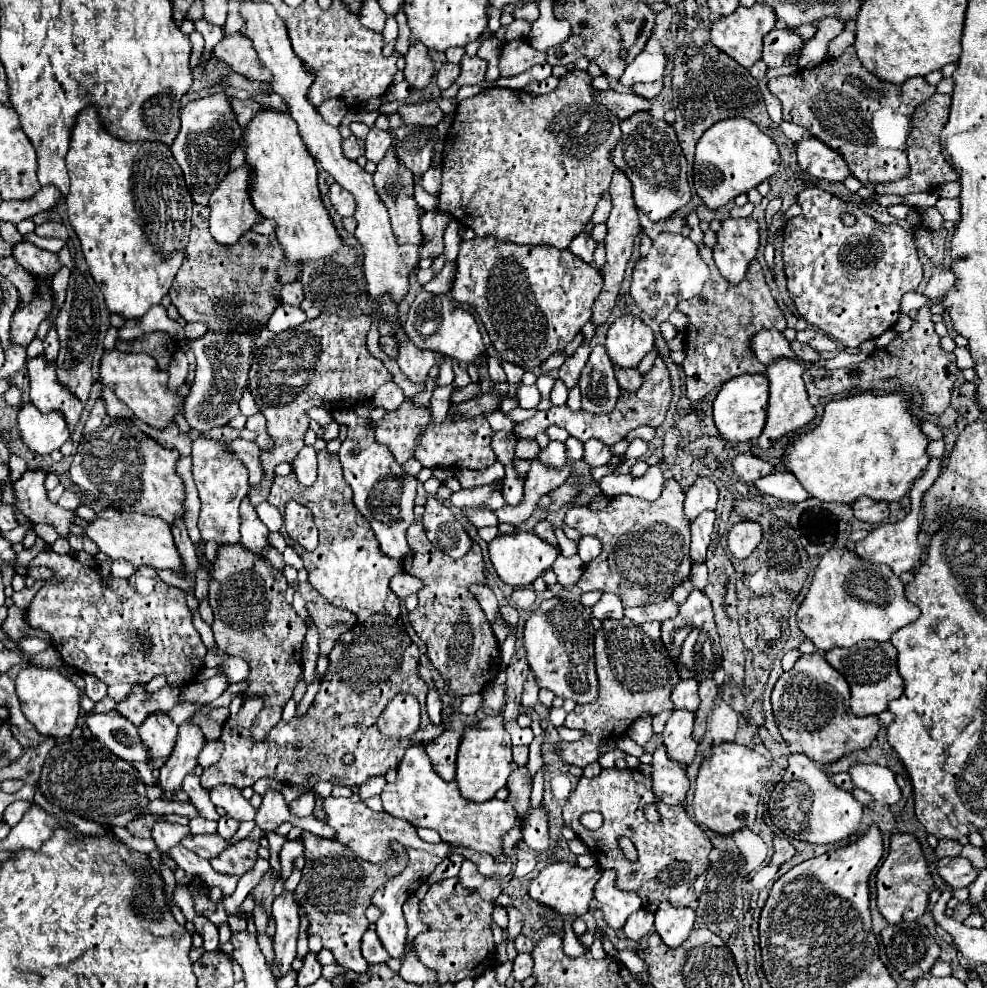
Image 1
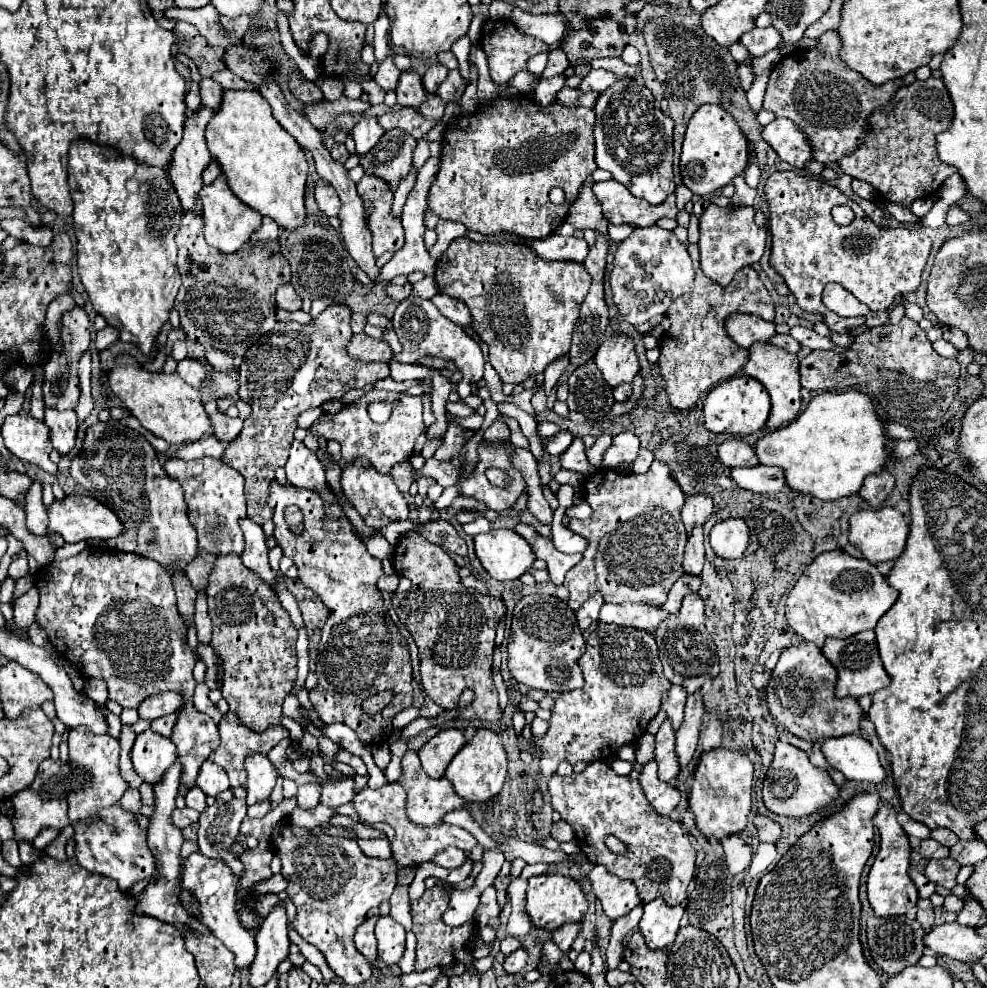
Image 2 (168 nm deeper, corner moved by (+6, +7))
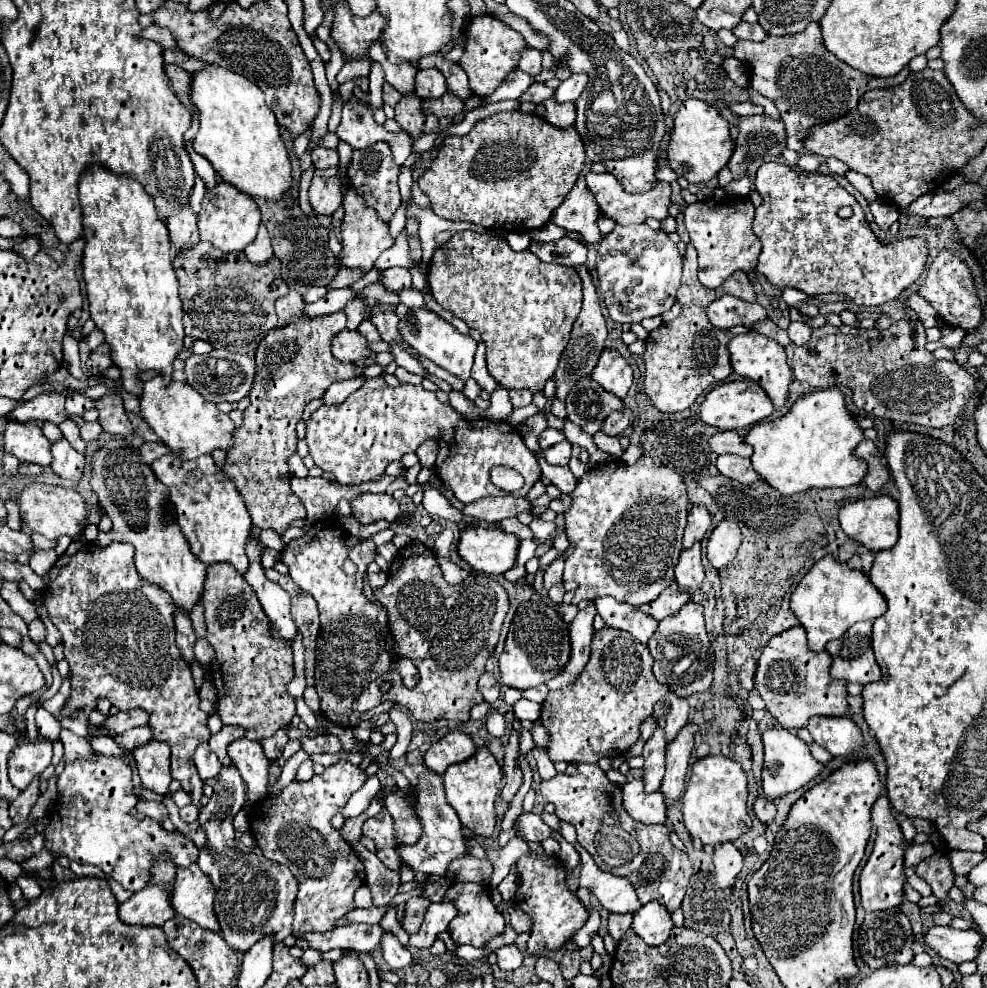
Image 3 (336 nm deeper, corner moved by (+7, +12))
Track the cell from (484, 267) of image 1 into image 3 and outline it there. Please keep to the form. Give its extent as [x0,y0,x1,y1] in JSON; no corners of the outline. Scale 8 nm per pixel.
[428,231,582,391]

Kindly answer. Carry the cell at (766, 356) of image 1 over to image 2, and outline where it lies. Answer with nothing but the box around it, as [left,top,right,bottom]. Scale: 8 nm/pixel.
[725,314,775,348]

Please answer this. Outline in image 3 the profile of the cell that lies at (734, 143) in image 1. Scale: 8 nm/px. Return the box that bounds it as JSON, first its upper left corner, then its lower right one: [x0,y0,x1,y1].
[668,99,734,183]

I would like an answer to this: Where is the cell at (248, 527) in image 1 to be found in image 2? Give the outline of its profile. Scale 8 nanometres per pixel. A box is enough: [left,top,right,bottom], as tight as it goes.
[241,518,277,590]

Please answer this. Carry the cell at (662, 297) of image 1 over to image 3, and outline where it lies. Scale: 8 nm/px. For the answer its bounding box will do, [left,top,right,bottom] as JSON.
[596,223,682,325]

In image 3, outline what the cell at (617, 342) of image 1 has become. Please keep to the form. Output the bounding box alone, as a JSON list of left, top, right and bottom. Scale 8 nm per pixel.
[592,349,632,399]

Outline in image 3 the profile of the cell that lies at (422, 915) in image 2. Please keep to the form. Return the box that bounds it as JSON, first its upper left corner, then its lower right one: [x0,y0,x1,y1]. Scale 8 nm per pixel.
[404,897,432,935]

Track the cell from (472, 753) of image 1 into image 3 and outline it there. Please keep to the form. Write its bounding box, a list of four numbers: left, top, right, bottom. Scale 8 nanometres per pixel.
[442,747,502,837]

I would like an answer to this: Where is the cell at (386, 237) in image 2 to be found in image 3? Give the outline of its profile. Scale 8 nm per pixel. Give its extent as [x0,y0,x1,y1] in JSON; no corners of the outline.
[338,189,394,271]

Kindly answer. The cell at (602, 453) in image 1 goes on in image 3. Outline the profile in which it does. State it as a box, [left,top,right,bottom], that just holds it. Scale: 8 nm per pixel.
[544,441,572,465]

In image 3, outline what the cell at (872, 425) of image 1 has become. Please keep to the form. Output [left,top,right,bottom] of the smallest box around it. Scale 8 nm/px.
[744,387,868,495]

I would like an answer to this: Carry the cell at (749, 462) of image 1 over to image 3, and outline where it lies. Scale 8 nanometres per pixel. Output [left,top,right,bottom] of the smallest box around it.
[710,431,752,457]

